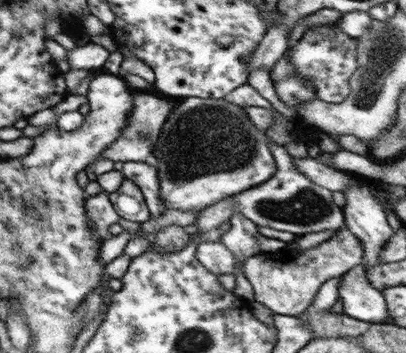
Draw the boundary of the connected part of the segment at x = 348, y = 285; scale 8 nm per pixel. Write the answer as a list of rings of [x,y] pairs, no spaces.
[[[358,265],[342,275],[338,295],[343,301],[343,312],[363,322],[387,323],[388,308],[381,291],[370,286],[364,265]]]

